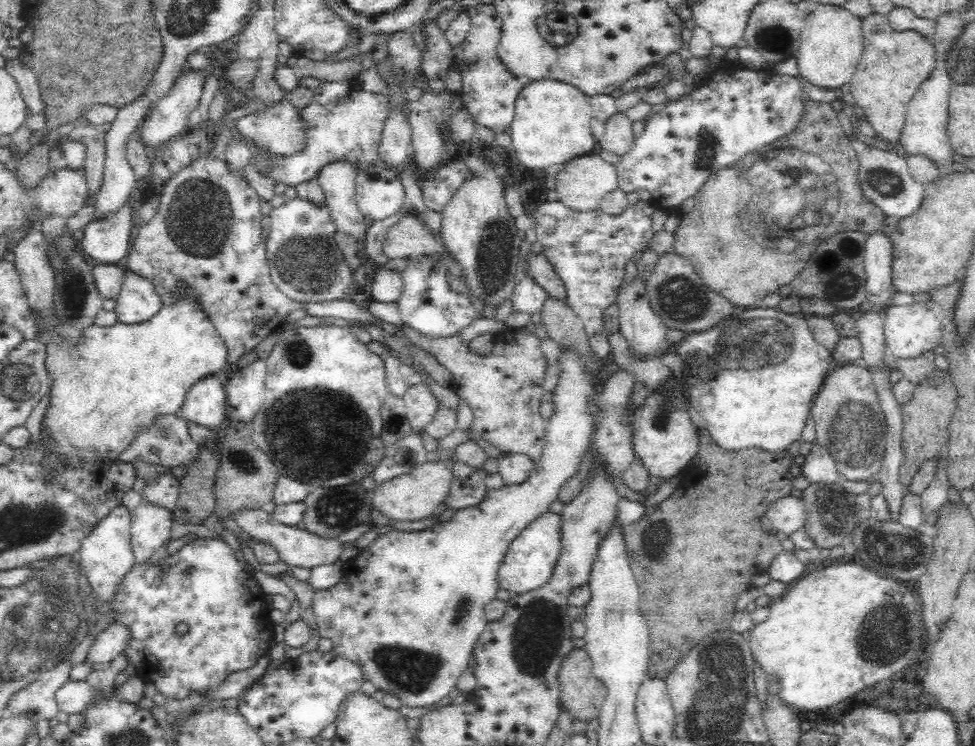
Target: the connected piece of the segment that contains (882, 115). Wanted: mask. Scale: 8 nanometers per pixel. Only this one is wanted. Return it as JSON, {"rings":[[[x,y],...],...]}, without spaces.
{"rings":[[[872,13],[862,18],[863,52],[851,77],[851,94],[859,106],[859,114],[868,120],[877,133],[876,138],[897,145],[905,125],[905,113],[910,100],[917,94],[935,66],[935,48],[932,40],[916,31],[898,32],[884,15]]]}

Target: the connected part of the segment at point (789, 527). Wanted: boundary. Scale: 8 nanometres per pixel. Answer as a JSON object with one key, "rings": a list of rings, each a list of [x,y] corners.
{"rings":[[[793,495],[775,500],[765,515],[768,516],[773,531],[779,530],[788,536],[794,531],[804,529],[807,520],[803,499]]]}

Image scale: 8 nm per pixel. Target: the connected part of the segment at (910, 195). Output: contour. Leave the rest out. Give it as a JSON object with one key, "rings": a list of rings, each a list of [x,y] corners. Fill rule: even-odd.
{"rings":[[[842,110],[838,112],[838,120],[842,130],[849,138],[851,148],[857,153],[860,163],[858,178],[866,198],[878,206],[886,214],[886,217],[896,216],[902,220],[917,212],[924,198],[925,185],[911,175],[906,156],[874,148],[870,145],[870,141],[856,140],[856,136],[854,136],[856,127]]]}

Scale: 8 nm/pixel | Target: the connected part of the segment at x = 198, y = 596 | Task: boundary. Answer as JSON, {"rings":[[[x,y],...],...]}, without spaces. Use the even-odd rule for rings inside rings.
{"rings":[[[196,537],[156,565],[135,565],[126,574],[116,600],[110,601],[109,605],[94,601],[99,615],[117,612],[114,623],[122,623],[130,629],[131,639],[124,654],[134,666],[135,676],[153,683],[157,692],[170,700],[184,699],[191,691],[202,694],[204,689],[216,690],[232,672],[254,666],[274,640],[274,624],[268,607],[264,607],[266,595],[234,553],[224,539]],[[179,622],[190,627],[184,635],[175,632]]]}

